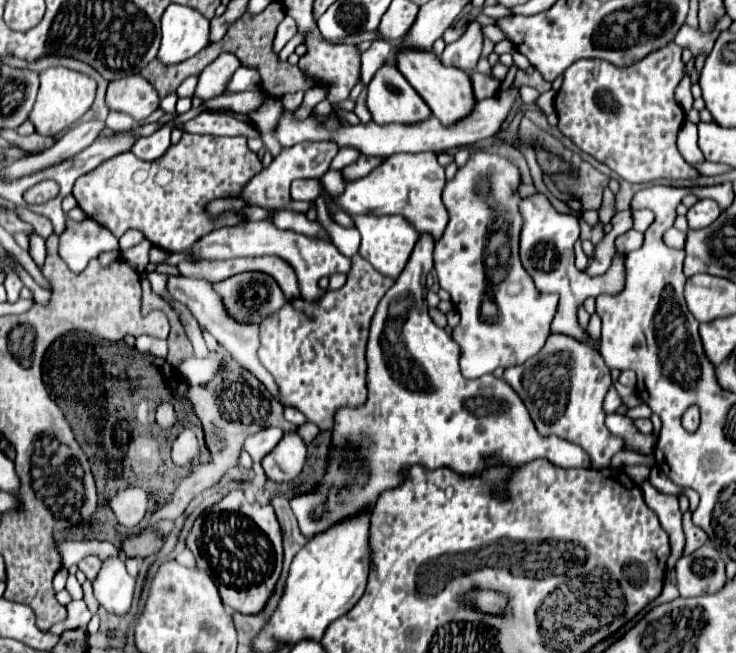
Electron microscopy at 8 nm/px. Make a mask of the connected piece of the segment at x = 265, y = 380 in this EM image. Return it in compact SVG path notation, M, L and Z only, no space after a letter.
M170 276L168 280L168 288L170 288L170 294L180 300L182 304L186 304L190 308L190 312L194 314L194 318L208 328L208 332L218 340L218 344L222 344L244 368L248 368L250 372L254 372L254 376L258 380L262 380L262 384L266 384L266 388L270 388L270 392L274 396L278 396L278 390L276 390L276 384L272 380L272 376L262 368L262 364L258 362L258 356L256 356L256 350L258 350L258 324L252 324L252 322L238 322L228 310L226 306L222 304L222 298L220 294L214 292L212 284L204 282L204 280L196 280L196 278L186 278L186 276Z

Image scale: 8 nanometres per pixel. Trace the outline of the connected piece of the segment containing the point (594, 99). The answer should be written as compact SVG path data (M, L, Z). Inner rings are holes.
M670 42L666 48L646 56L644 60L628 66L614 68L604 60L578 60L562 74L562 86L556 94L554 106L558 128L580 150L606 164L620 178L628 182L654 182L660 178L694 178L698 172L680 156L676 148L676 134L684 124L684 110L674 100L674 90L684 78L682 48Z

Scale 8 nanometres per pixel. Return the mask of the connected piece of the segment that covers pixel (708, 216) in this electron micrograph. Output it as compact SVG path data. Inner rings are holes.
M698 200L686 214L690 228L706 228L720 216L720 208L714 200Z

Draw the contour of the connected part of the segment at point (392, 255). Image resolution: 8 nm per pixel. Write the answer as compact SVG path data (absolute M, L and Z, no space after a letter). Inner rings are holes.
M354 214L350 216L354 220L354 228L360 232L360 256L366 258L378 272L396 278L404 270L414 244L418 242L420 234L418 230L404 218L404 216L374 216L374 214Z

